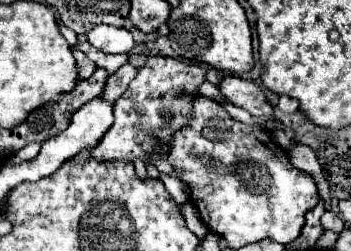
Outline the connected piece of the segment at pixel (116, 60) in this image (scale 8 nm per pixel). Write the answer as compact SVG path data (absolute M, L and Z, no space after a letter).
M84 41L84 43L78 43L78 47L98 65L98 67L102 67L102 69L106 69L110 75L112 73L116 73L124 63L128 63L130 61L130 55L106 55L106 53L102 53L102 51L98 51L98 49L94 49L94 47L90 47L90 43L88 41Z

